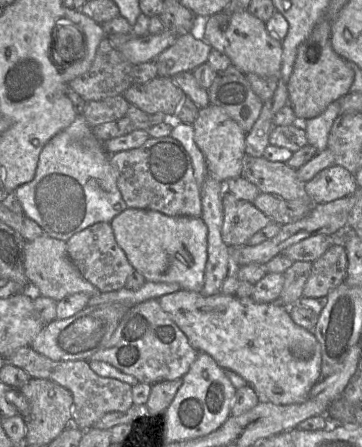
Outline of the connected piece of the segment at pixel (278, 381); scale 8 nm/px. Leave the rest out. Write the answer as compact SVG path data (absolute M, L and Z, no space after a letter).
M184 289L163 295L158 302L194 349L210 355L221 368L241 376L254 389L260 402L275 405L302 402L320 378L322 357L317 338L296 325L289 315L289 307L279 302L256 303L251 297L237 298L223 293L204 296Z

